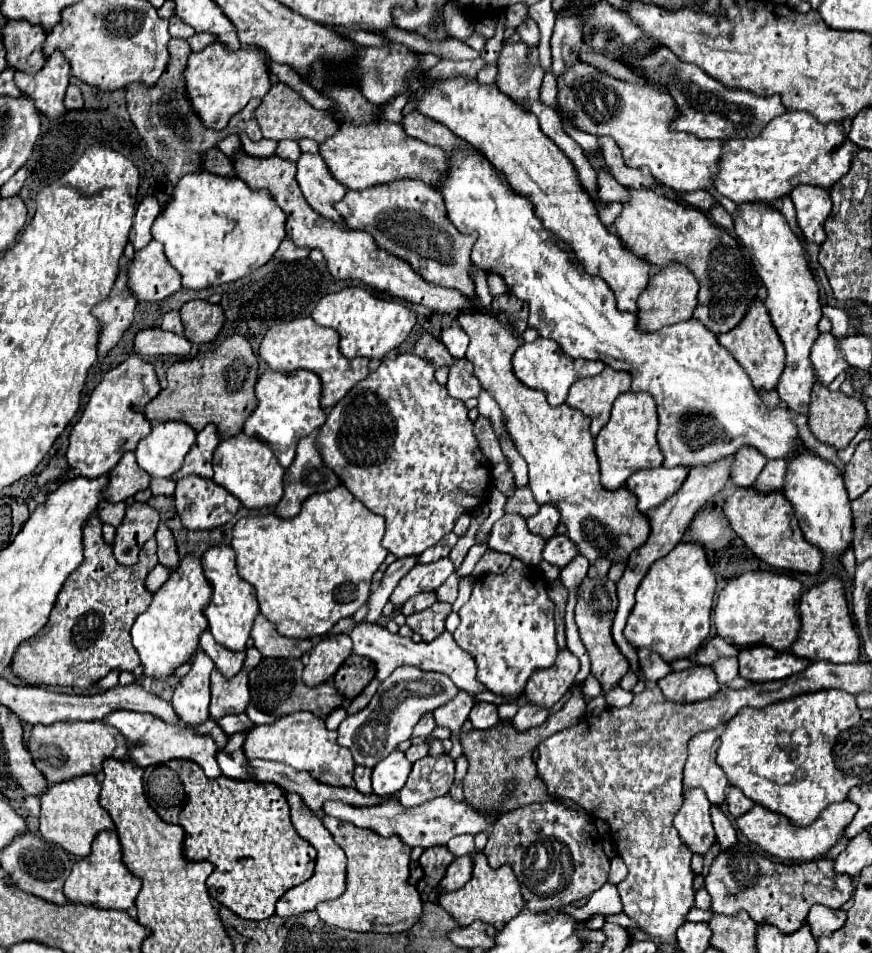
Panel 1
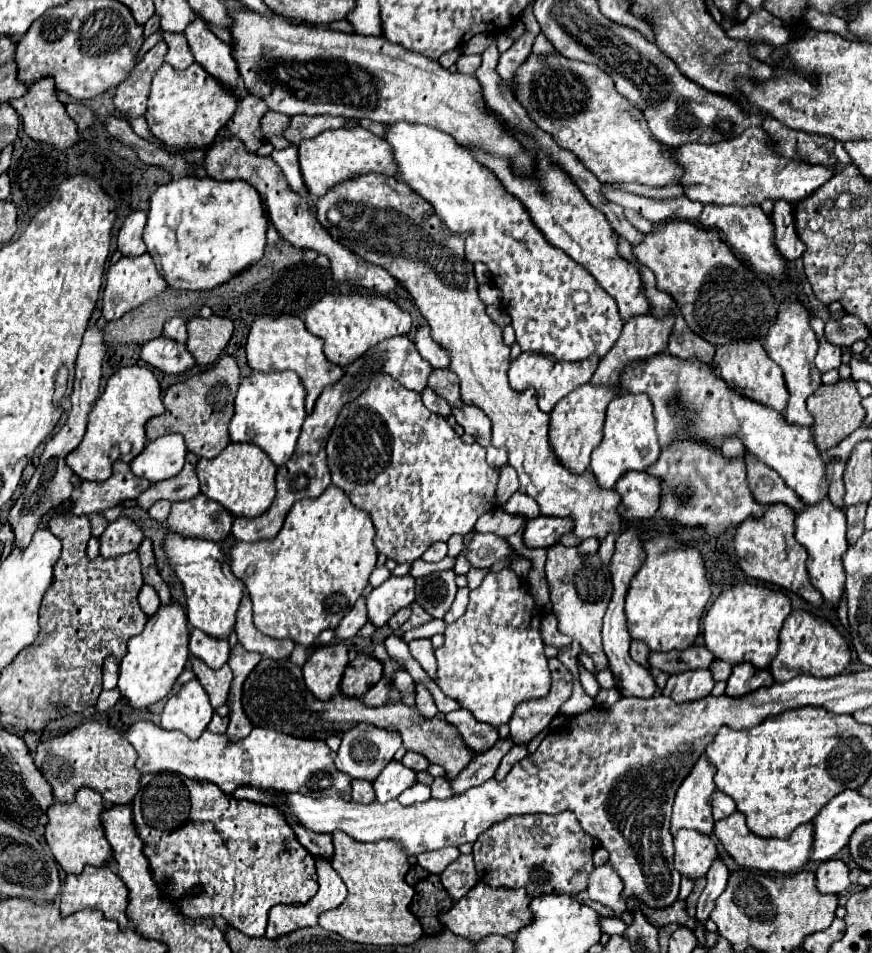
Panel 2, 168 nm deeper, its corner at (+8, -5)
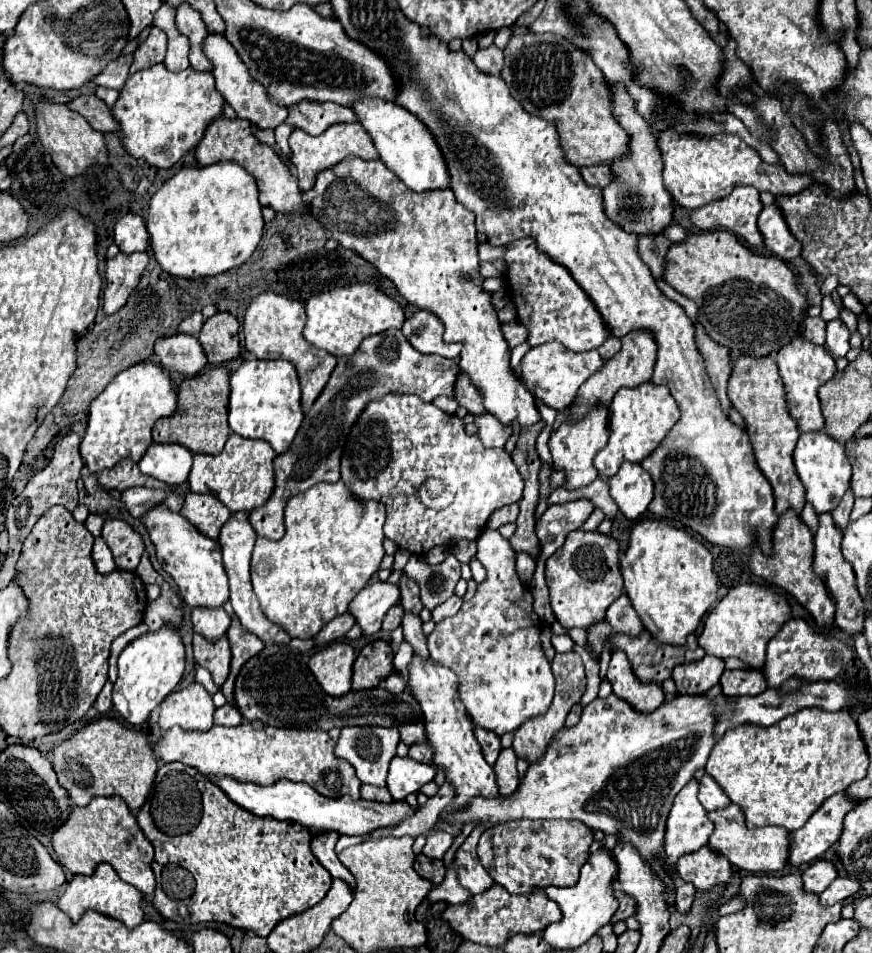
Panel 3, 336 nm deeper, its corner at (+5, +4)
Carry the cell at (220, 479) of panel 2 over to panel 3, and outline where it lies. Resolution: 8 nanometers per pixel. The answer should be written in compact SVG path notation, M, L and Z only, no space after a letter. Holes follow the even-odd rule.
M231 434L223 452L217 456L195 454L189 472L189 488L197 494L213 494L219 498L231 514L239 510L255 510L263 506L273 492L273 458L277 454L263 440L247 440Z

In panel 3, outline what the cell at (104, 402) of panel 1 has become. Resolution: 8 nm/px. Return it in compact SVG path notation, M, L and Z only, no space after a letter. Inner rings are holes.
M139 362L131 368L125 368L119 372L107 386L105 390L91 402L89 406L89 416L87 416L87 432L81 442L81 456L85 458L85 466L93 472L99 474L105 468L113 468L119 460L131 458L133 462L139 462L145 450L151 446L151 430L159 418L169 418L175 414L177 408L177 392L173 390L169 374L161 368L161 364L155 362Z

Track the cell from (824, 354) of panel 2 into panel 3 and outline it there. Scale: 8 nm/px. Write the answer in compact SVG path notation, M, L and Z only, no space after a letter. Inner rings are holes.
M837 318L827 322L827 342L833 356L845 356L849 352L849 330L847 326Z

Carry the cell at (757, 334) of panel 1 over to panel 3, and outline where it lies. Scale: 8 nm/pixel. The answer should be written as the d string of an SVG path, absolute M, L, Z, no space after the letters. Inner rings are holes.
M735 358L729 378L729 400L745 420L745 432L749 434L753 446L755 464L773 486L775 512L783 514L785 510L795 510L801 514L805 506L805 490L793 464L793 450L799 438L799 430L795 420L787 414L787 402L783 394L783 382L777 372L777 362L773 358Z

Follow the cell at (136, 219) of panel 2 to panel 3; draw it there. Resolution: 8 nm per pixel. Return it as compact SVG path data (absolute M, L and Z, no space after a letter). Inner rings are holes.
M125 214L115 224L115 244L123 254L145 252L149 246L149 234L145 230L143 218L137 214Z

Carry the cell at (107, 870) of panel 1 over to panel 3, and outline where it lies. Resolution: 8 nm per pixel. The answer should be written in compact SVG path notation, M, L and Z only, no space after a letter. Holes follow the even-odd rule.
M101 864L101 866L95 870L95 874L91 874L91 876L81 876L81 874L77 874L77 876L69 882L69 886L67 886L67 890L65 890L65 894L61 896L61 900L59 900L57 906L59 906L73 922L79 922L81 916L83 916L87 910L95 910L95 912L99 912L99 914L103 914L103 916L115 918L115 920L123 922L127 928L135 928L135 926L139 926L139 924L143 922L141 894L139 894L133 886L125 884L125 882L117 876L117 872L113 870L113 866L109 866L109 864Z

